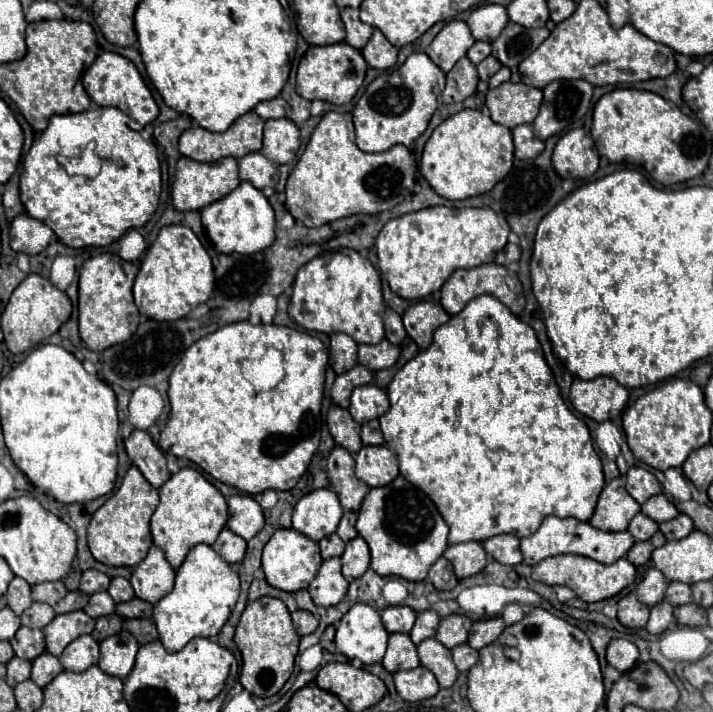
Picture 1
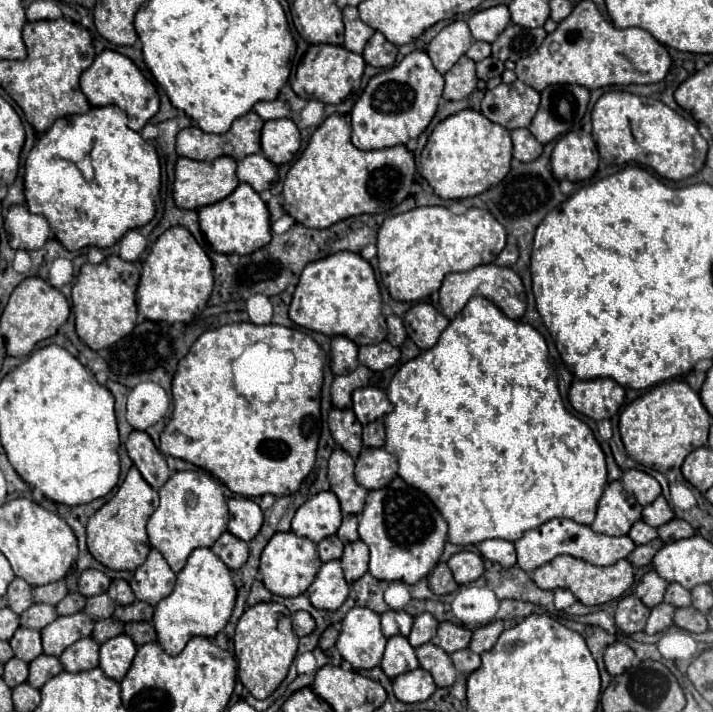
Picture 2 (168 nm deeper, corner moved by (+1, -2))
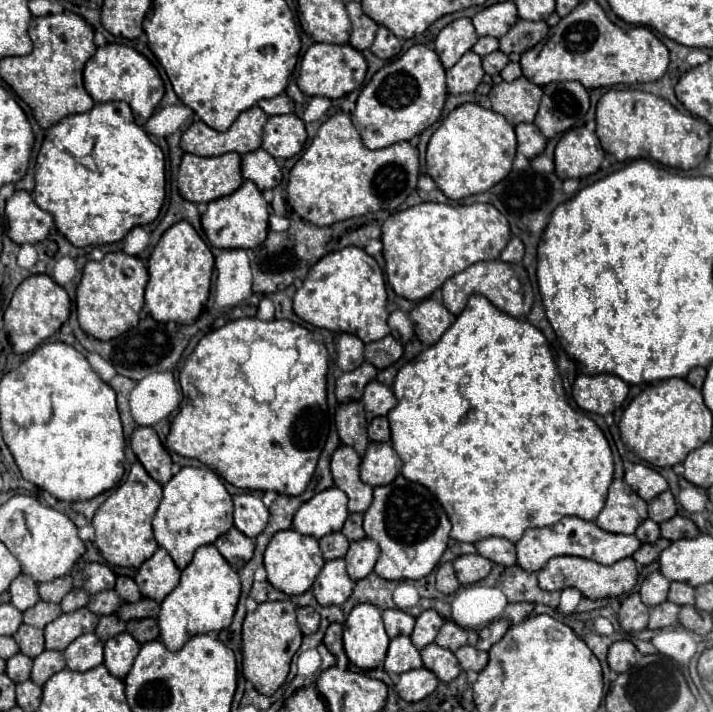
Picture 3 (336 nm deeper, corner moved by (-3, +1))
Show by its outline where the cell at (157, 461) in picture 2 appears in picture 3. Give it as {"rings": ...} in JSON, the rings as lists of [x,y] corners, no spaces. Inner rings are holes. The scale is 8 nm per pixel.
{"rings":[[[135,428],[135,432],[131,434],[131,448],[153,480],[157,480],[159,484],[167,484],[171,480],[173,474],[170,453],[153,428]]]}

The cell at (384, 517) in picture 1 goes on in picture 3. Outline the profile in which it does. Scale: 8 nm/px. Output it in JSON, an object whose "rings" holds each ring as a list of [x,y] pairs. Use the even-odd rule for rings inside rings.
{"rings":[[[397,476],[389,486],[377,486],[373,490],[373,502],[365,512],[363,528],[367,538],[375,540],[381,548],[375,574],[385,580],[419,580],[439,564],[449,542],[451,522],[425,486]]]}

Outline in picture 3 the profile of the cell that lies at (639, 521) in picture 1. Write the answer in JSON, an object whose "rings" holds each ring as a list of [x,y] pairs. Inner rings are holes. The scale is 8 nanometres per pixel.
{"rings":[[[647,518],[647,520],[637,528],[635,536],[637,536],[643,544],[653,544],[653,542],[661,536],[661,534],[659,534],[659,524]]]}

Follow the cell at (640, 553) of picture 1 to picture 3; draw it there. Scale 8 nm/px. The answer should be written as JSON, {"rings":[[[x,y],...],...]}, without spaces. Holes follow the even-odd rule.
{"rings":[[[662,537],[653,544],[643,544],[643,546],[633,554],[633,560],[635,560],[637,564],[641,564],[641,566],[651,564],[651,562],[655,562],[655,560],[659,558],[661,551],[667,548],[670,544],[670,541]]]}

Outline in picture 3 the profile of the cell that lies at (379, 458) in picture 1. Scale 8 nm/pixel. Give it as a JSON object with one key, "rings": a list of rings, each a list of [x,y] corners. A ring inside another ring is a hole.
{"rings":[[[371,442],[361,460],[361,480],[369,486],[383,486],[393,482],[403,462],[389,442]]]}

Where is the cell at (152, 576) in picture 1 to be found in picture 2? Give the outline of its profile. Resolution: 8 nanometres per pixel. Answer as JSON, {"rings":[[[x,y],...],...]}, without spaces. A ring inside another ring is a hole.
{"rings":[[[151,549],[145,563],[135,571],[131,585],[139,601],[157,605],[161,599],[165,599],[173,591],[175,573],[171,571],[163,555],[157,549]]]}

